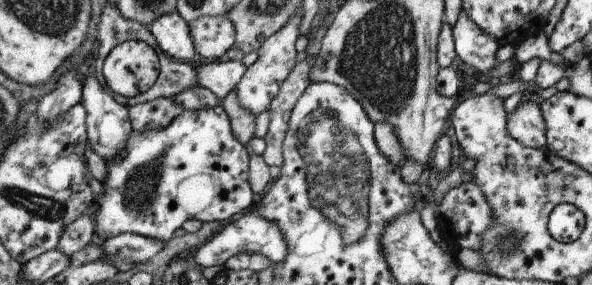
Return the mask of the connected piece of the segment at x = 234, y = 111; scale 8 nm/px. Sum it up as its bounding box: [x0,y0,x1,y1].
[220,88,254,144]

